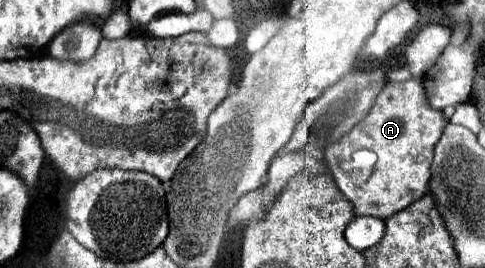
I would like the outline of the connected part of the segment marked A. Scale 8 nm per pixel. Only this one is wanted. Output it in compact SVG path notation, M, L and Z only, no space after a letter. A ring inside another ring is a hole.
M411 77L401 83L387 83L369 113L339 141L329 143L323 149L325 165L339 191L353 205L355 215L387 219L423 197L429 189L433 147L441 139L445 125L447 119L443 113L437 113L437 109L429 105L421 79ZM359 149L369 149L377 155L367 177L355 177L341 167L341 161L349 161Z

